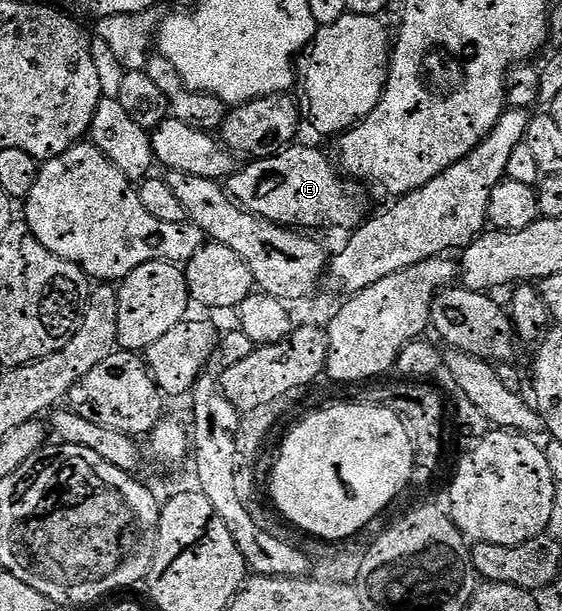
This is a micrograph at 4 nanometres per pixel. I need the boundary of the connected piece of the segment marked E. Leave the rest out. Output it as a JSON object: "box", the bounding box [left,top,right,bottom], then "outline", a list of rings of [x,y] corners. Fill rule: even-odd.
{"box":[226,145,366,229],"outline":[[[289,145],[267,159],[257,159],[249,162],[249,167],[233,171],[226,180],[229,196],[251,215],[293,229],[359,226],[366,213],[361,188],[342,179],[333,160],[318,148],[296,146]]]}

